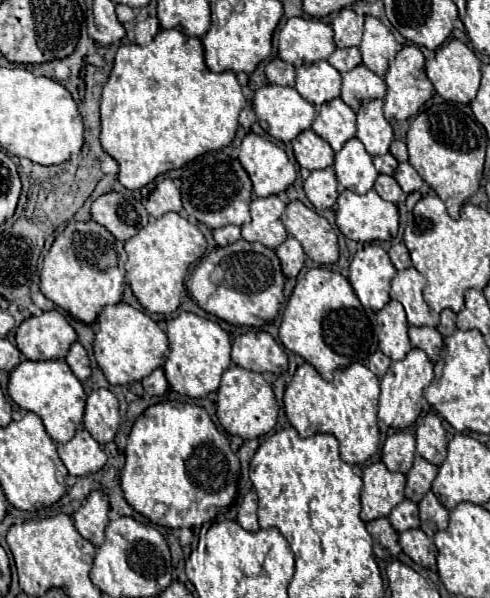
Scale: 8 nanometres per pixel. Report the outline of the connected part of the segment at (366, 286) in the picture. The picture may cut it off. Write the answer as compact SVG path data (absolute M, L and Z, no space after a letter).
M367 244L359 250L349 268L349 282L365 308L379 312L389 302L389 288L395 276L387 252L381 246Z

